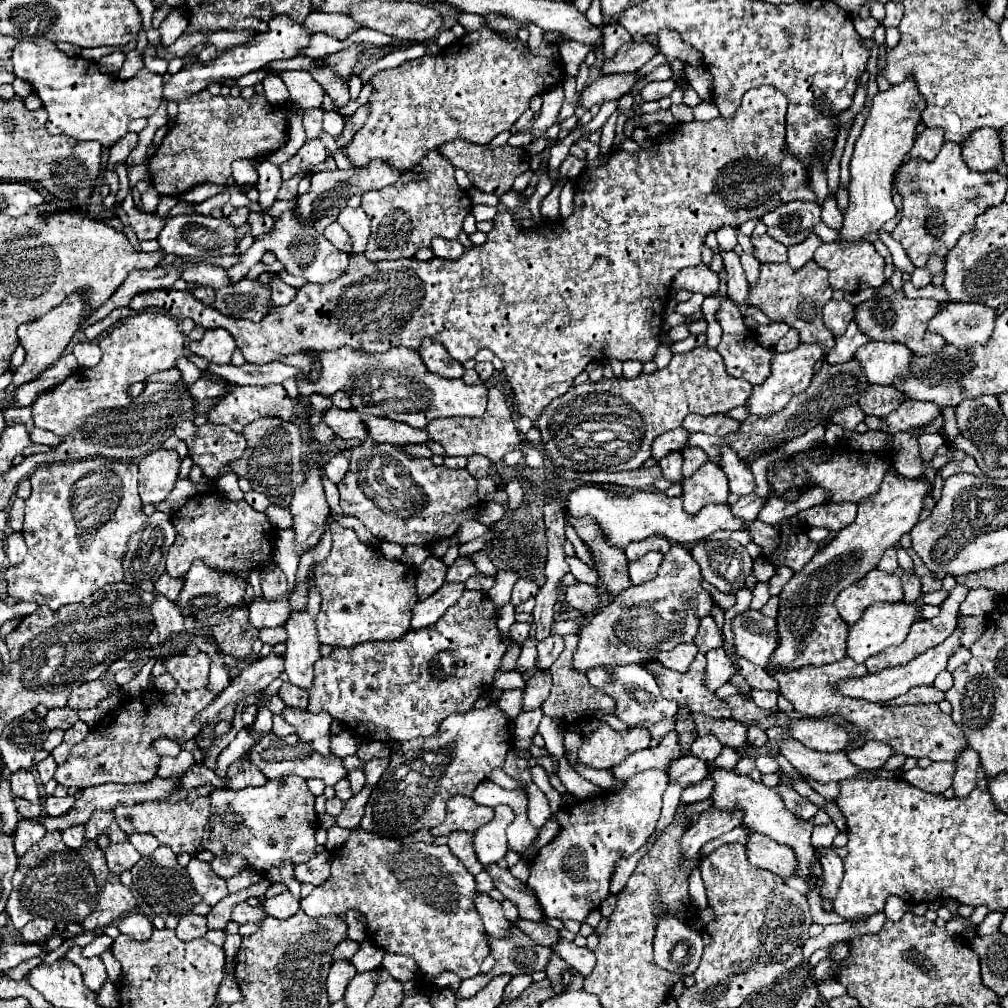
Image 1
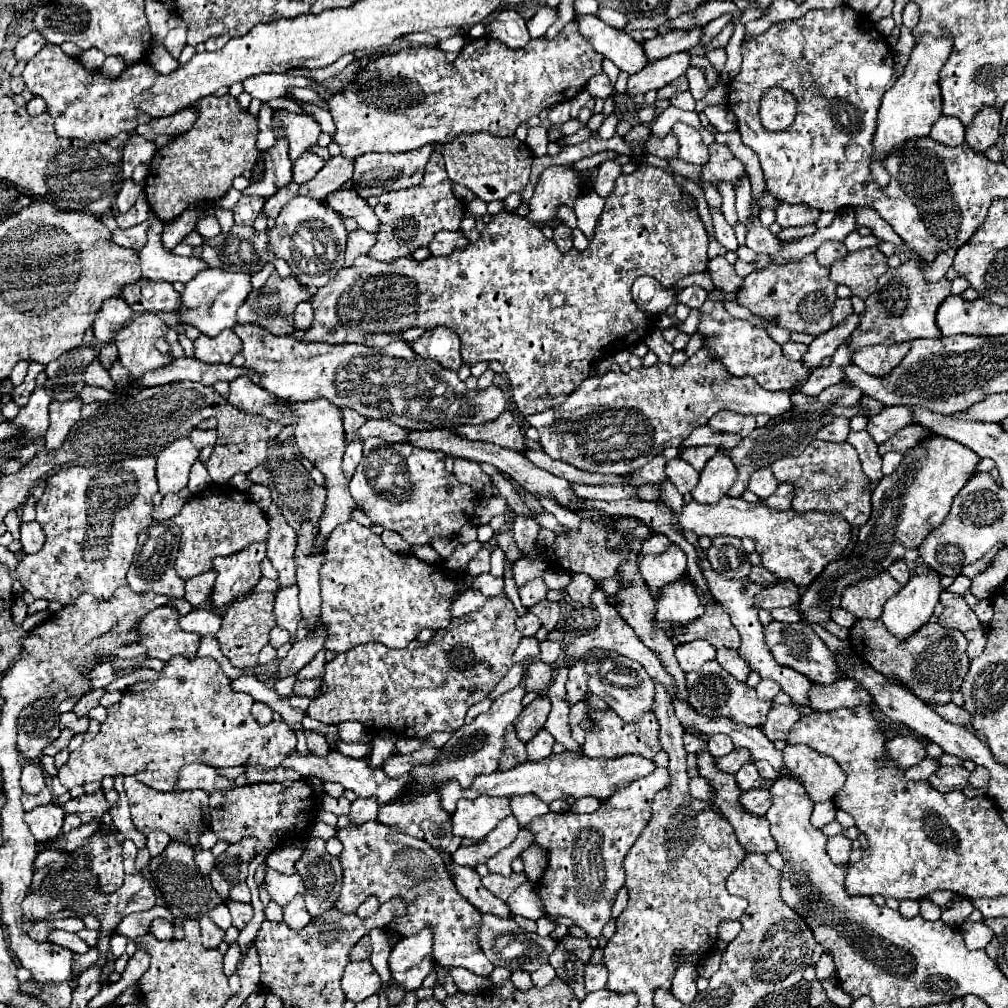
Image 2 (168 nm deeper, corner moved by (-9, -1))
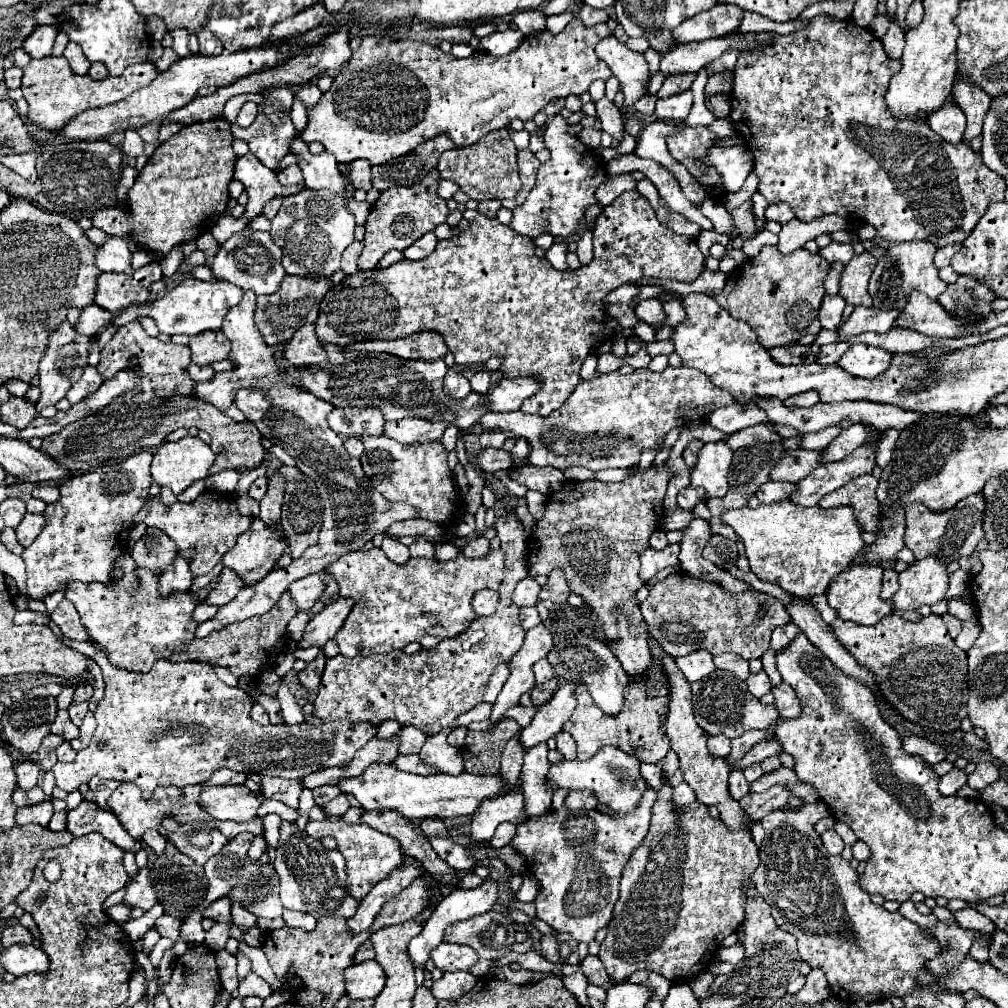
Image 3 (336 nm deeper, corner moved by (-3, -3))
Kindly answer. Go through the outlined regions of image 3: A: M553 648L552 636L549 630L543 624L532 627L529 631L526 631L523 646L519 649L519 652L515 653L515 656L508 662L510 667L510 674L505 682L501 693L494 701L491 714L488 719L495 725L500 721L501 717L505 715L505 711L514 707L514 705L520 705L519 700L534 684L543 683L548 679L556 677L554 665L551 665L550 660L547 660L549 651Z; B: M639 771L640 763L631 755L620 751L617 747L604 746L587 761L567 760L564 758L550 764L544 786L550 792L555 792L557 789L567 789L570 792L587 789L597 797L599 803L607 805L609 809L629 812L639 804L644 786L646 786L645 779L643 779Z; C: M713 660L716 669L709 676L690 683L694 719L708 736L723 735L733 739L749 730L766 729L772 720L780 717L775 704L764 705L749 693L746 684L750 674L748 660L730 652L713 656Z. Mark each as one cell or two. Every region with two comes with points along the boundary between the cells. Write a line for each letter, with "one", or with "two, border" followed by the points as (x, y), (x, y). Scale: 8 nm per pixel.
A: two, border (545, 656), (541, 657), (531, 668), (535, 683)
B: one
C: two, border (716, 669), (730, 670), (738, 678), (745, 681)

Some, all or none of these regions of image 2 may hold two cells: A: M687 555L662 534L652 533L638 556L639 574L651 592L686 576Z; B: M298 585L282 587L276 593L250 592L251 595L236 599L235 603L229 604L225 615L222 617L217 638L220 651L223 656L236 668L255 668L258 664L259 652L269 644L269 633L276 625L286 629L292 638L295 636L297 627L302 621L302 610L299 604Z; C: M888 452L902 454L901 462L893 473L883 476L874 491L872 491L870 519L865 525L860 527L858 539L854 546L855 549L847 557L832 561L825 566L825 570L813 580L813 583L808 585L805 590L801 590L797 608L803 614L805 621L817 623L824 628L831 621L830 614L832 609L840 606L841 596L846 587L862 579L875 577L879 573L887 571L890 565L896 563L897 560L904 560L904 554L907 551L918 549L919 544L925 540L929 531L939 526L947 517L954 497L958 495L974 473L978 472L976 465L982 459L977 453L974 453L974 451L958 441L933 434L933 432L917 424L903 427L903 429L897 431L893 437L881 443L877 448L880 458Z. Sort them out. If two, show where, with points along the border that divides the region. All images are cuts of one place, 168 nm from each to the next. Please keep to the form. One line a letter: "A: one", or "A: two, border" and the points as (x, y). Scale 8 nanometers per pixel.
A: two, border (672, 544), (660, 552), (639, 555)
B: two, border (276, 594), (273, 599), (273, 615), (277, 624)
C: two, border (933, 434), (923, 438), (915, 446), (902, 454)

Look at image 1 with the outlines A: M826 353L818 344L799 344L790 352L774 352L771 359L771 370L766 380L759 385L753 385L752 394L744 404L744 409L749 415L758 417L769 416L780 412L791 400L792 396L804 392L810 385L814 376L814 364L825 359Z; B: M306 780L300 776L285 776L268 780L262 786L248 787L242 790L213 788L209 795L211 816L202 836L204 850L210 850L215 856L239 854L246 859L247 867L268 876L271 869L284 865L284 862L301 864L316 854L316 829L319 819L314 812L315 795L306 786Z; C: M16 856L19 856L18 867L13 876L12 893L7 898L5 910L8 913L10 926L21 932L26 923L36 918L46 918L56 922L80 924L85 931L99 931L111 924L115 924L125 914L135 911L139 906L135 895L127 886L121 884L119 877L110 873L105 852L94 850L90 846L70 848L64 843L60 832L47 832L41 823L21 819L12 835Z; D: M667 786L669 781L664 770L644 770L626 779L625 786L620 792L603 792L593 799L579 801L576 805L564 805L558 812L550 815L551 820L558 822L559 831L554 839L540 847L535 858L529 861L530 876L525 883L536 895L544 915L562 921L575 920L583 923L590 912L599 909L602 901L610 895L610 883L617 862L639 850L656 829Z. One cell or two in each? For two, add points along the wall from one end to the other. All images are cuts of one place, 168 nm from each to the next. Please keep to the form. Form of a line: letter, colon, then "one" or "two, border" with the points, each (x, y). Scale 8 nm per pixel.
A: one
B: one
C: two, border (46, 833), (32, 845), (19, 857)
D: one

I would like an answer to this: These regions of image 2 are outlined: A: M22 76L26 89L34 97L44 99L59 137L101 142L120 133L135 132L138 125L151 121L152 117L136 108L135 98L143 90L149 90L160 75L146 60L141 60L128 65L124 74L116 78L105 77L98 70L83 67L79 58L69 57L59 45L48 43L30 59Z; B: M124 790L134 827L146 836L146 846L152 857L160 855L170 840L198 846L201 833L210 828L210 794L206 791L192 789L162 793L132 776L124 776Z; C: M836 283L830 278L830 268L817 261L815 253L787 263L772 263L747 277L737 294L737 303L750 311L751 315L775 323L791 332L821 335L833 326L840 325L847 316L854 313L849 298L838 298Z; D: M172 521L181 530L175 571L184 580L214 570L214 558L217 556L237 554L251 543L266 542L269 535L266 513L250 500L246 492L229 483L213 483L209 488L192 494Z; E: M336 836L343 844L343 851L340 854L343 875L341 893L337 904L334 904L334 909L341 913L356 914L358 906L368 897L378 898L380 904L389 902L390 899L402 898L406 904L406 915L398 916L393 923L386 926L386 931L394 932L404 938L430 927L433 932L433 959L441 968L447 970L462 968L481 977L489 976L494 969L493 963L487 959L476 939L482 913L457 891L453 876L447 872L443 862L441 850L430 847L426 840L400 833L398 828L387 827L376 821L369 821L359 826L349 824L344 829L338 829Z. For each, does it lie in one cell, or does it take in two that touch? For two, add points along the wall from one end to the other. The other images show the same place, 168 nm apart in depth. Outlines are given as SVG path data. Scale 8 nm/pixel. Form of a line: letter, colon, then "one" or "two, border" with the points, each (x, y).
A: one
B: two, border (145, 835), (148, 832), (159, 829), (170, 839)
C: two, border (838, 298), (830, 308), (831, 322), (834, 325)
D: one
E: one

